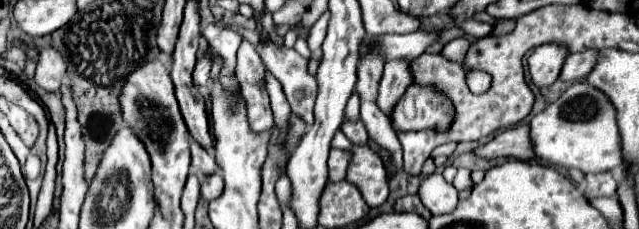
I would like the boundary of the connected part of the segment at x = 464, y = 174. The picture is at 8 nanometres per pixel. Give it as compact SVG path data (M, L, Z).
M459 169L455 179L453 179L453 187L457 191L465 191L465 189L471 189L473 187L473 181L471 181L471 171L469 169Z

